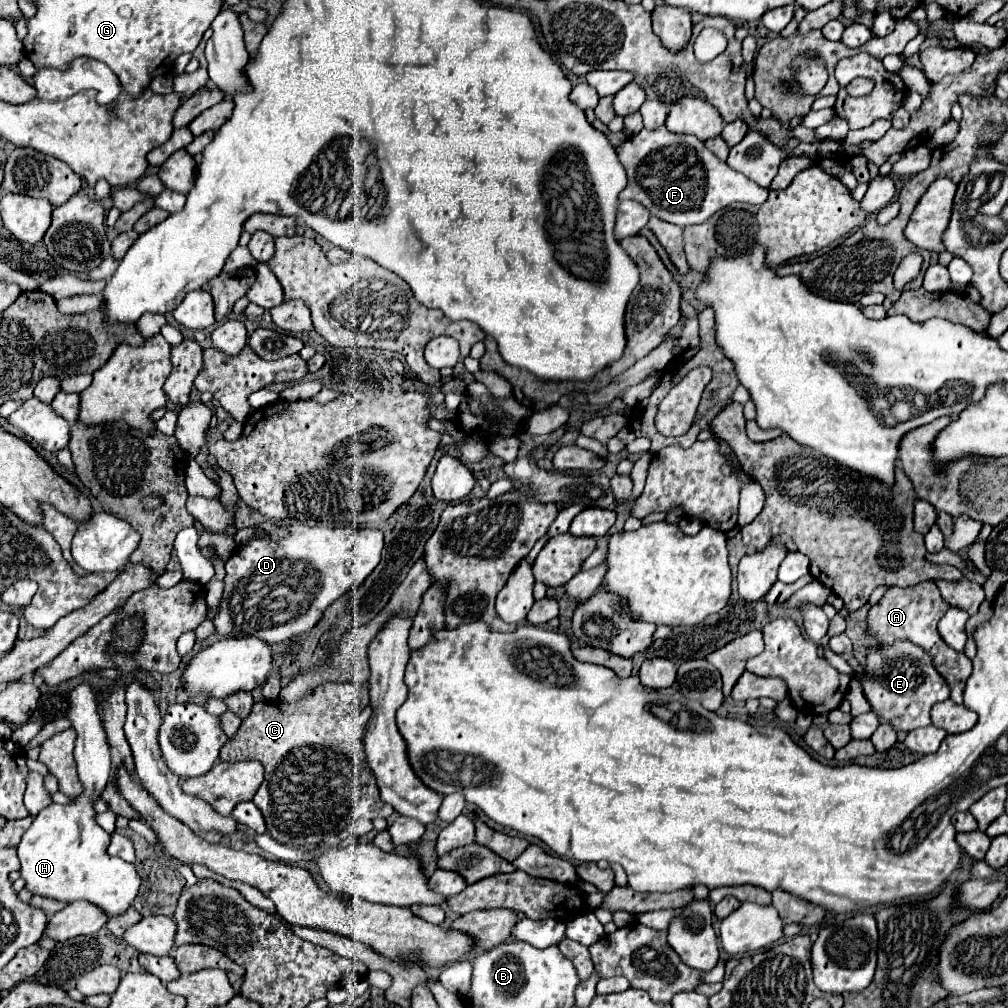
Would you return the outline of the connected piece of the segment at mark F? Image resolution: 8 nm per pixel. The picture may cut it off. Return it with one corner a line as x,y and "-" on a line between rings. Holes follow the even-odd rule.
666,126
640,130
636,136
622,142
616,152
628,174
628,186
620,192
620,200
636,200
644,204
652,216
682,228
706,222
714,212
732,202
762,204
768,198
766,188
760,188
756,182
732,170
726,162
716,160
702,140
692,134
668,132
-
662,162
668,168
662,168

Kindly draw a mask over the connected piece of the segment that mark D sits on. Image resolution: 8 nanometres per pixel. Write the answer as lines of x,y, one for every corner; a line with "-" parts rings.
298,521
290,526
290,532
290,538
274,538
274,534
268,534
264,540
254,540
230,556
226,562
226,588
220,612
214,618
220,636
256,636
266,642
282,642
310,632
332,602
346,596
354,586
368,578
378,566
384,546
384,536
376,528
333,527
322,523
311,527

